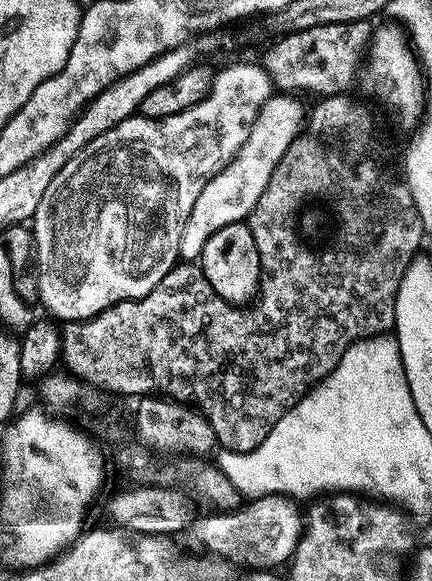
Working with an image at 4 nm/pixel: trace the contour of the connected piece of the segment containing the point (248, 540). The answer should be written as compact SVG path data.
M264 495L246 502L236 511L212 513L206 519L198 518L195 531L201 534L202 541L213 550L210 552L229 551L238 543L265 561L286 564L292 560L303 532L303 511L296 506L300 507L290 496Z

